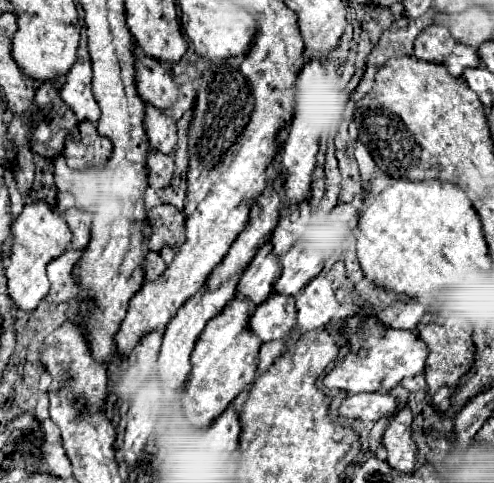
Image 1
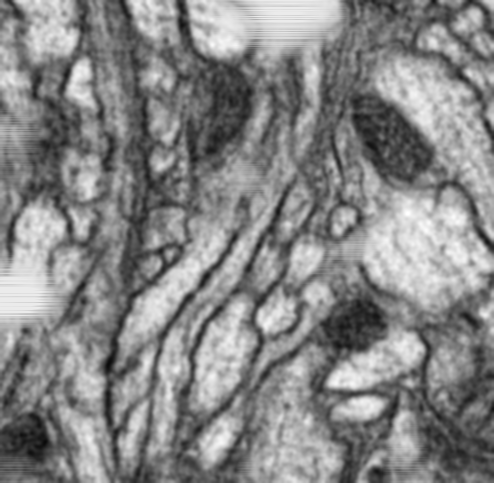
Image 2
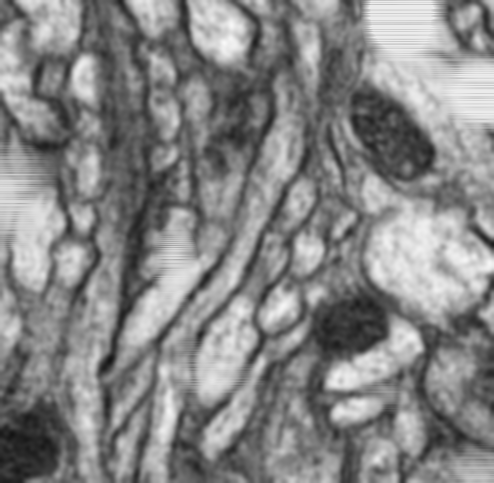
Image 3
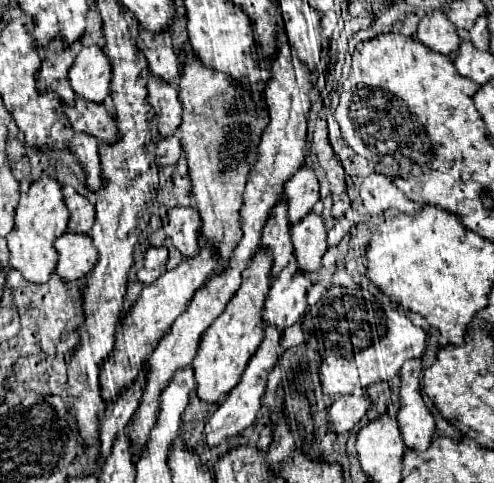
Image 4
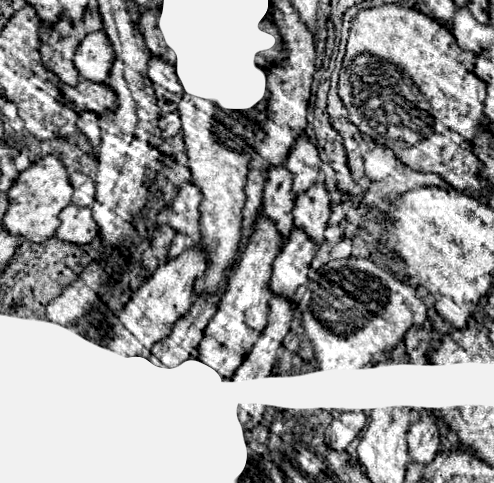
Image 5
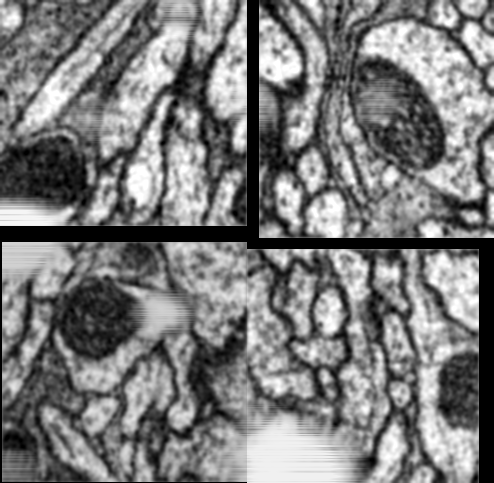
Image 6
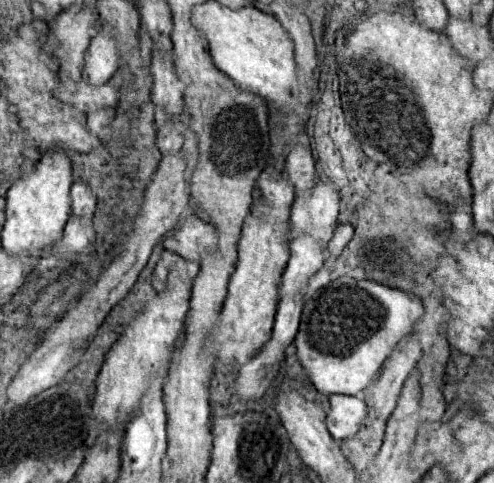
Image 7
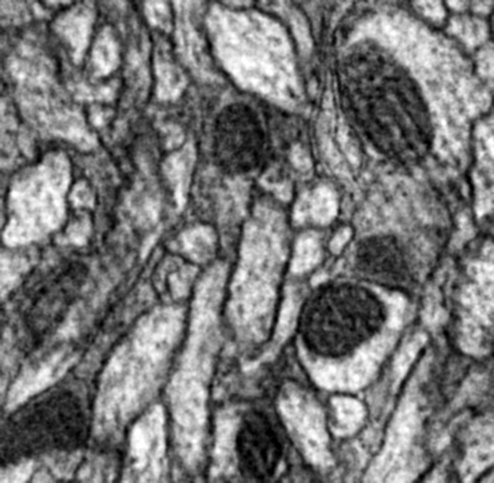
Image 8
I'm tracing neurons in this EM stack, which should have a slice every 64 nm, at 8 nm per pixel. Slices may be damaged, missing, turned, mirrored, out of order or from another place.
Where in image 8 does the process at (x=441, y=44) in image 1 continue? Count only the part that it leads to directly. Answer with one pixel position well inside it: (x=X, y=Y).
(x=426, y=2)

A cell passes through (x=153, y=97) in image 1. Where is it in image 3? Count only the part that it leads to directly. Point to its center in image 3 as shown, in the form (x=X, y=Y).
(x=161, y=71)

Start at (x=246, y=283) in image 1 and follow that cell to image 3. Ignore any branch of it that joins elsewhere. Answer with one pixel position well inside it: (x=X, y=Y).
(x=273, y=257)

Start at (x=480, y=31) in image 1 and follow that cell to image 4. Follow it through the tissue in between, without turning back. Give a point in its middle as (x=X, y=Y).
(x=464, y=13)

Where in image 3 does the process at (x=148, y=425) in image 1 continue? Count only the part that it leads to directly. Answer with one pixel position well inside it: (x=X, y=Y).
(x=122, y=467)

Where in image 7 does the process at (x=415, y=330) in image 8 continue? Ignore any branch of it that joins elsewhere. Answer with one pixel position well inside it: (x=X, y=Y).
(x=405, y=361)

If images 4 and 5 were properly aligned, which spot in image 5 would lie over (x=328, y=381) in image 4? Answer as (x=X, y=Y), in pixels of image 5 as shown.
(x=329, y=360)

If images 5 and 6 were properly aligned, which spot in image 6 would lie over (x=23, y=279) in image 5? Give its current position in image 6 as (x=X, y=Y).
(x=22, y=56)

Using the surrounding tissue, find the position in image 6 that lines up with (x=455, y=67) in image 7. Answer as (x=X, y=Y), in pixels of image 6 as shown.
(x=466, y=63)

